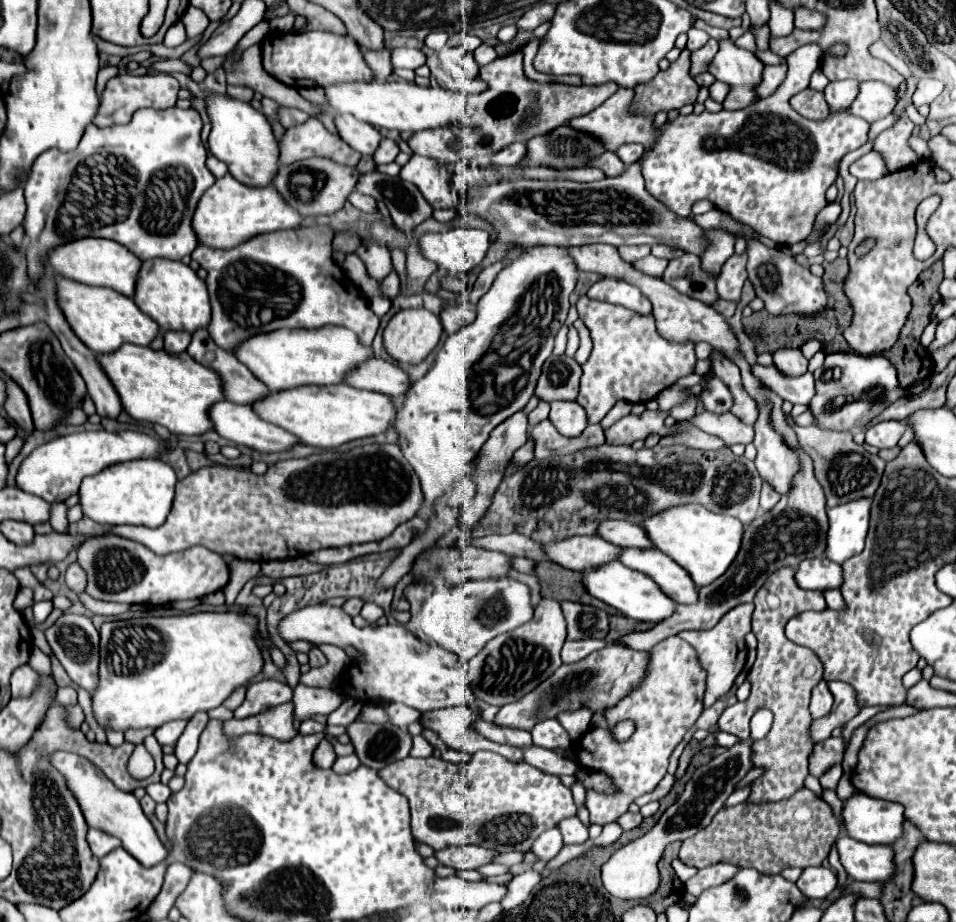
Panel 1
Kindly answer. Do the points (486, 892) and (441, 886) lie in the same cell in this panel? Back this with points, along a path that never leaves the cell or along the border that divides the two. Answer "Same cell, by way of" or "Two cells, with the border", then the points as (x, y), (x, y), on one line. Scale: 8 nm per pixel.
Same cell, by way of (463, 892)

